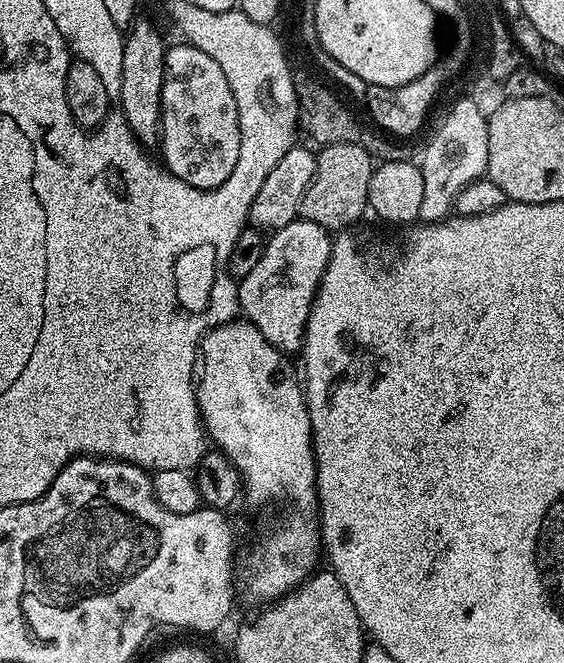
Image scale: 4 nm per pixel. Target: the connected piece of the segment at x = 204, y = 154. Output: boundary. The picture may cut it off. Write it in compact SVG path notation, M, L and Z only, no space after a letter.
M179 43L164 53L158 149L164 154L163 167L173 176L195 188L211 190L234 174L238 162L241 126L237 100L222 66L210 54L190 43Z

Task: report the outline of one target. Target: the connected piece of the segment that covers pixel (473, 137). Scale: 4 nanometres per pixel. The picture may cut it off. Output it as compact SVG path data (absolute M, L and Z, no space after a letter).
M464 98L451 108L446 120L441 124L439 132L429 142L423 158L420 158L423 192L419 221L423 223L439 223L441 220L447 219L453 211L456 195L470 182L481 179L487 173L488 162L489 132L487 117L471 98Z

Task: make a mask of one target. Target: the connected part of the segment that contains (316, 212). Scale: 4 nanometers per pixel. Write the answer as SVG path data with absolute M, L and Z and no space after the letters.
M363 143L323 145L316 158L316 173L300 203L299 215L310 222L318 222L318 226L329 230L348 230L363 212L369 211L368 191L370 178L374 171L374 159L363 148Z

